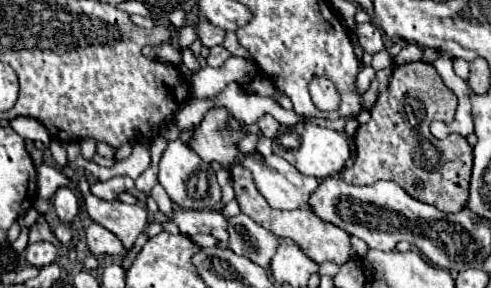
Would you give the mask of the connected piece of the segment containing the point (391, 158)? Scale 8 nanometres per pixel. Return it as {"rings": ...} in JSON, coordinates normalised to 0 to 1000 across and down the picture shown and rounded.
{"rings":[[[837,215],[809,229],[788,319],[780,319],[756,375],[756,417],[723,458],[727,549],[711,590],[699,590],[699,625],[723,646],[800,625],[853,701],[878,708],[902,736],[943,729],[955,688],[963,514],[935,465],[890,486],[874,458],[882,417],[914,431],[923,403],[927,326],[902,299],[902,278],[878,222]]]}

